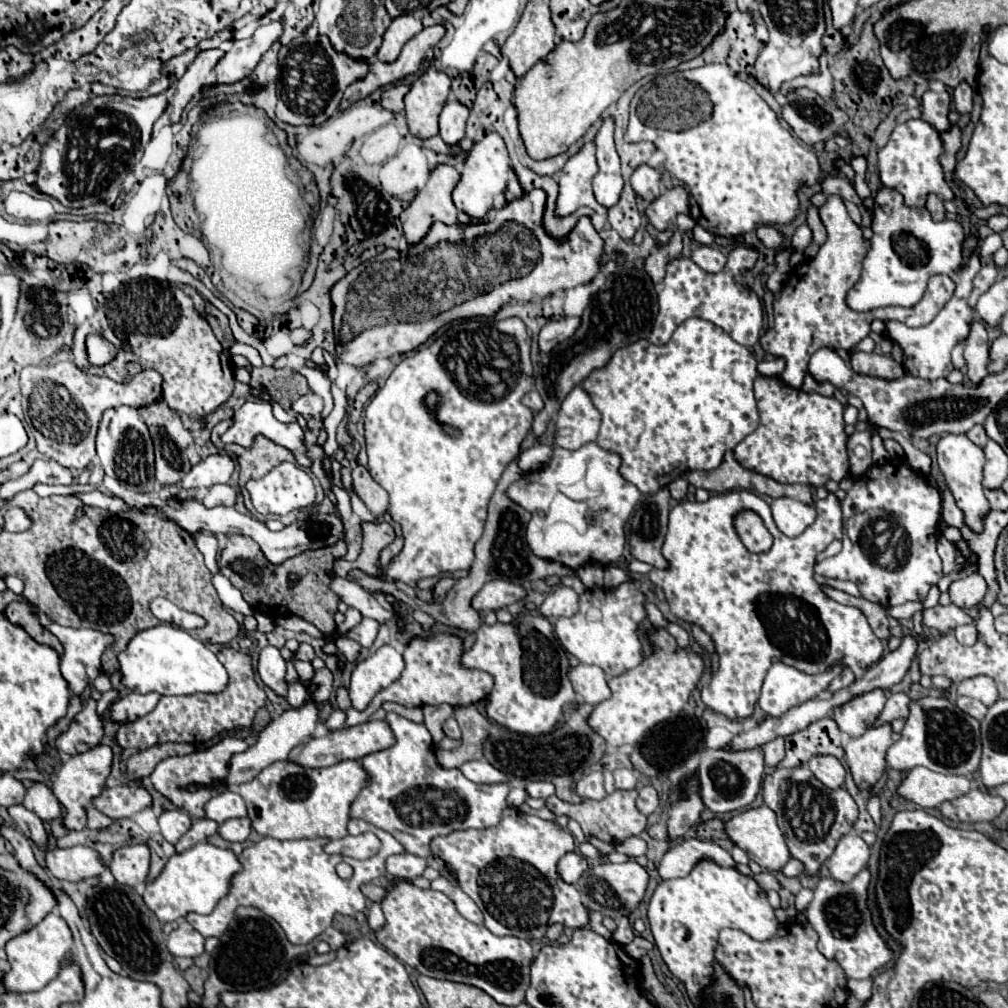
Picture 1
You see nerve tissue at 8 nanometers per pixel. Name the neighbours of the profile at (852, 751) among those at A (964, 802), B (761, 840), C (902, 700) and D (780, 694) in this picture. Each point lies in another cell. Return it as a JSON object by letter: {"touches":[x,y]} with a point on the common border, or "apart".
{"A":"apart","B":"apart","C":{"touches":[882,723]},"D":"apart"}

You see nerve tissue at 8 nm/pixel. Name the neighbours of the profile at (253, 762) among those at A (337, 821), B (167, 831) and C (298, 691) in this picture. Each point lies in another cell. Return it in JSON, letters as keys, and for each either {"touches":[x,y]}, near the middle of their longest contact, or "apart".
{"A":{"touches":[261,770]},"B":"apart","C":{"touches":[300,706]}}

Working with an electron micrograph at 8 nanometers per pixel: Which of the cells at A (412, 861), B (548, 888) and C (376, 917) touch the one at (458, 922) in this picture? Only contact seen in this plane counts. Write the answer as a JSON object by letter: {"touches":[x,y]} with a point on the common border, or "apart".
{"A":{"touches":[403,879]},"B":{"touches":[505,935]},"C":{"touches":[384,918]}}

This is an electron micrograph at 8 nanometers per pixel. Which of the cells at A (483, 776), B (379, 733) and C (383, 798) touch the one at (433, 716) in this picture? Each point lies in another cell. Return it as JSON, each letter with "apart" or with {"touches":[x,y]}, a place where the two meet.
{"A":"apart","B":"apart","C":{"touches":[429,733]}}

